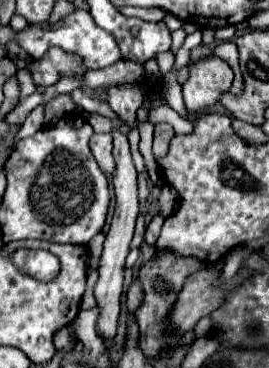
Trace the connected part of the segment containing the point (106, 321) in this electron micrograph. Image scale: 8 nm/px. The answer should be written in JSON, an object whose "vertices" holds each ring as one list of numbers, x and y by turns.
{"vertices":[[113,127,111,131,113,135,113,157,115,157,115,173,113,173,113,187,115,187,115,213,113,213,113,221,103,245,103,255,99,261,99,281,95,285,95,297,97,297,97,305,101,305,101,325,97,325,99,333,103,337,107,337,107,349,111,347,111,339,115,337,115,329,117,329,117,317,119,317,119,297,121,297,121,289,123,289,123,265,125,265,125,257,129,253,129,243,133,237,133,229,135,229,135,219,139,213,139,201,137,201,137,173,135,173,135,165,129,153,129,143,127,137,119,131,119,127]]}

